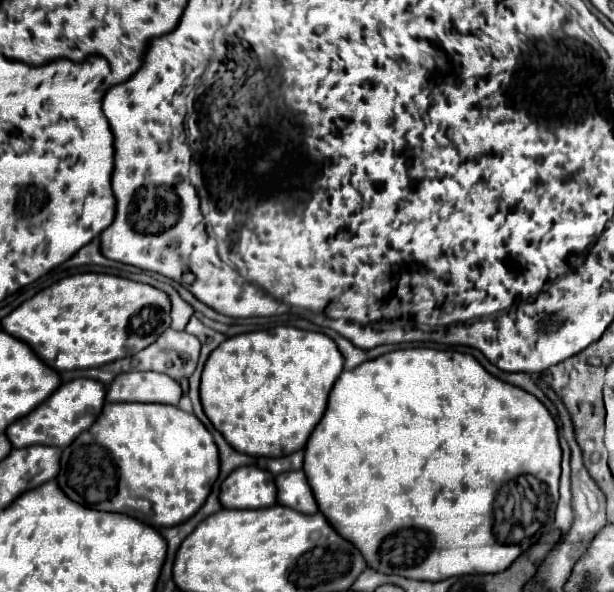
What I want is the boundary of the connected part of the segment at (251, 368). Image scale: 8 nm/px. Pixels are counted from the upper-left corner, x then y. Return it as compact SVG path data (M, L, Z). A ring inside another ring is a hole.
M276 326L270 330L254 330L238 334L222 342L206 360L200 384L200 400L206 416L226 442L250 456L290 456L306 446L312 430L320 422L328 394L344 370L344 358L332 338L322 332L300 330L294 326Z

